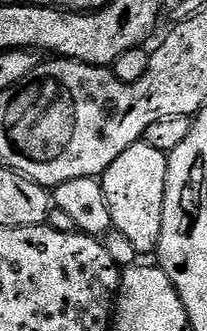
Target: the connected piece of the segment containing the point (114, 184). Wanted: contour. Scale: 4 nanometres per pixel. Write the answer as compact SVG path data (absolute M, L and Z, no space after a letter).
M142 142L123 150L123 154L119 154L119 158L115 158L115 162L111 162L109 169L99 178L103 194L107 194L113 228L130 240L138 254L156 253L163 226L163 198L168 165L166 153Z

